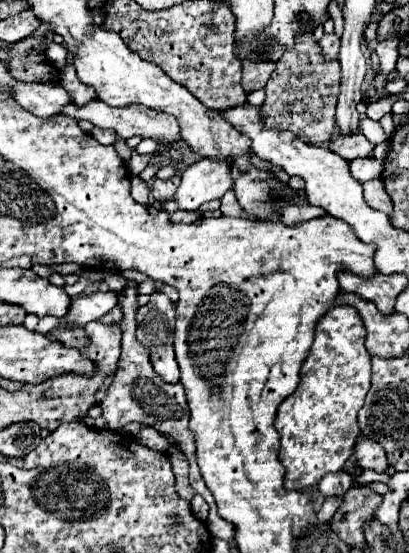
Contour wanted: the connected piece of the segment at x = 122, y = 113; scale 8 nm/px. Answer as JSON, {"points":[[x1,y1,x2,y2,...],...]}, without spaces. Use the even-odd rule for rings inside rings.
{"points":[[93,98,85,106,77,106,73,102,67,104,67,106,63,106,61,114,77,118,77,120,87,120,87,122,91,122,97,128,115,130,125,140,131,138,131,136,135,136,135,134,139,134,143,138,161,140,161,142,175,142,175,140,179,140,177,138,177,120,175,118,169,118,167,114,157,112,157,110,149,110,149,108,141,106,141,104,129,104,129,106,123,106,123,108,115,108,115,106,105,104,101,98]]}

